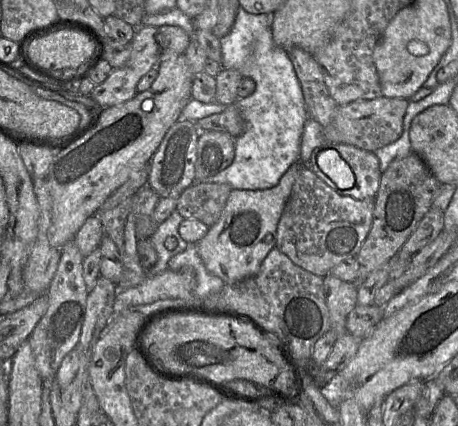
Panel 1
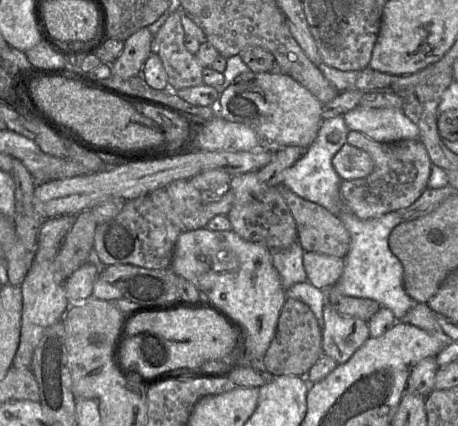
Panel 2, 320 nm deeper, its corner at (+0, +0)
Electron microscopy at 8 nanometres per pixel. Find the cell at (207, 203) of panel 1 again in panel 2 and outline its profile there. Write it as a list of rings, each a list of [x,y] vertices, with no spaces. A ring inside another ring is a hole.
[[[257,171],[233,175],[229,189],[234,193],[234,202],[227,217],[241,238],[264,244],[272,251],[284,250],[298,240],[296,221],[286,201],[276,186],[259,180]]]

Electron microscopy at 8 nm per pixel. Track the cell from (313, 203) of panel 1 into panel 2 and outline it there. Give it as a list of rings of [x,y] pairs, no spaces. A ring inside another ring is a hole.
[[[350,130],[347,135],[347,143],[366,151],[371,156],[374,164],[374,168],[368,176],[353,180],[342,180],[340,183],[339,192],[342,202],[358,218],[376,218],[386,213],[406,208],[415,202],[427,188],[432,162],[425,145],[420,140],[382,143],[367,137],[361,132]]]

